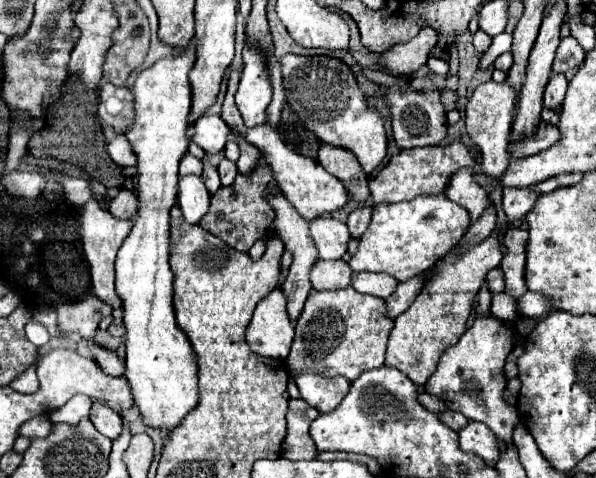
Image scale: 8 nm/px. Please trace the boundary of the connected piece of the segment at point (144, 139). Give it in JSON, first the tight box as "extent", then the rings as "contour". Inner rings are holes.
{"extent":[116,46,198,434],"contour":[[[194,46],[184,50],[182,54],[174,58],[158,60],[152,68],[142,70],[136,78],[136,84],[132,88],[134,92],[134,104],[136,104],[136,122],[128,130],[126,138],[132,144],[136,156],[138,156],[138,198],[140,208],[134,222],[132,232],[124,240],[122,248],[116,256],[116,292],[122,298],[124,308],[124,324],[126,324],[126,378],[130,382],[134,404],[138,406],[144,424],[150,428],[166,430],[168,434],[172,428],[180,426],[184,416],[196,408],[198,404],[198,370],[196,370],[196,354],[192,350],[192,344],[188,342],[188,336],[180,330],[174,306],[172,306],[172,270],[168,264],[168,242],[170,242],[170,208],[176,204],[178,194],[178,164],[182,156],[188,152],[188,112],[192,102],[192,90],[188,82],[188,72],[194,66],[196,52]]]}

